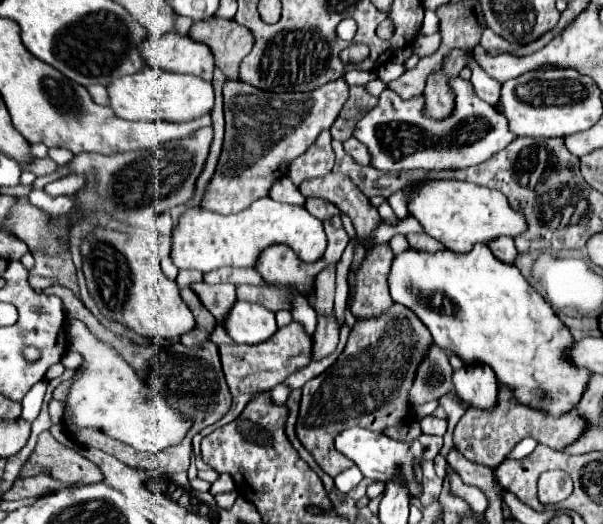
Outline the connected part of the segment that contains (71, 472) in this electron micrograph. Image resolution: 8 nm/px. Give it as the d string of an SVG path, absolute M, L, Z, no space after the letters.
M43 432L39 436L39 442L21 468L21 478L35 476L41 472L41 468L49 468L51 476L73 484L73 482L83 482L83 484L95 484L101 482L101 470L93 462L89 462L83 454L79 454L73 448L67 448L65 444L57 442L49 432Z

